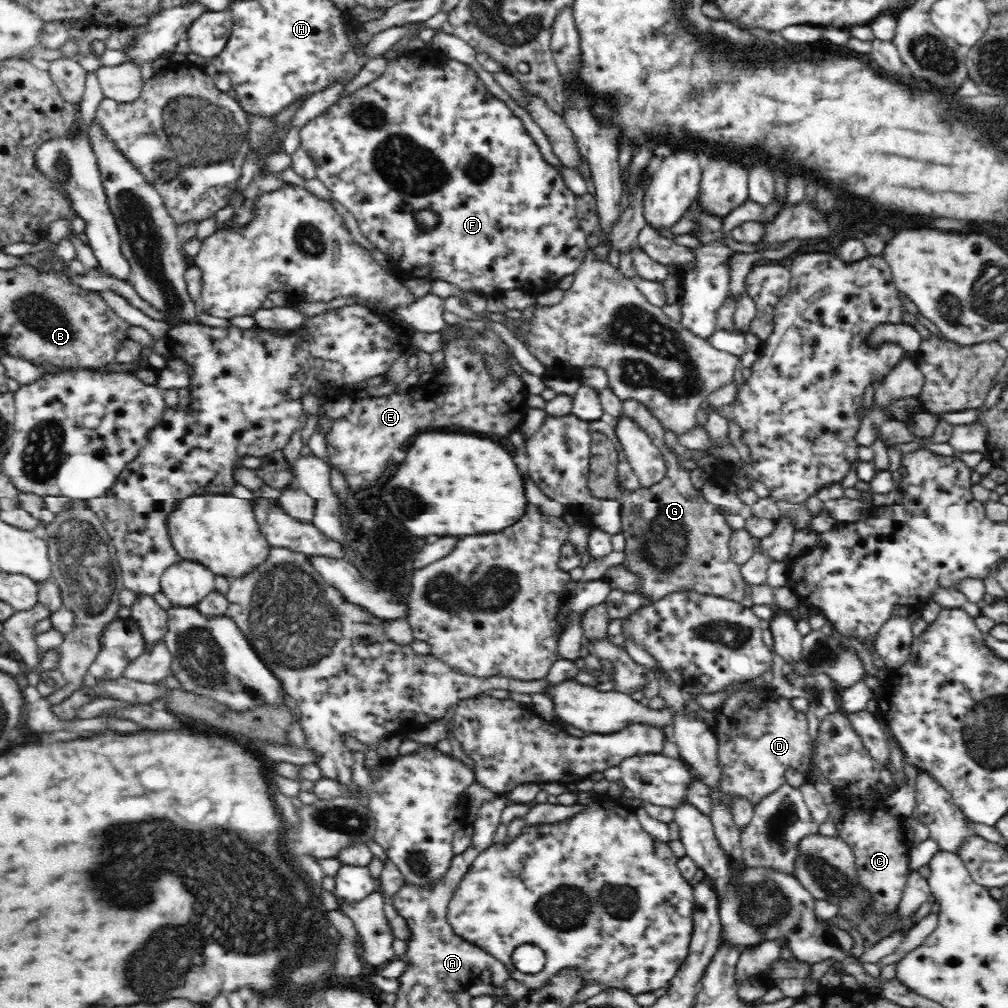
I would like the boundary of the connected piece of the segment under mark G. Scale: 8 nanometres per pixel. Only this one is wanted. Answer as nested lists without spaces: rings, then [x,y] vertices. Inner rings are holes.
[[[636,400],[623,401],[622,414],[638,423],[642,430],[661,450],[668,465],[666,477],[650,489],[630,493],[620,490],[617,485],[617,455],[610,450],[605,440],[595,435],[591,440],[589,458],[589,489],[596,497],[617,498],[623,503],[622,532],[624,554],[622,566],[632,571],[639,578],[639,587],[635,594],[656,602],[663,596],[678,591],[696,591],[701,595],[725,597],[741,603],[748,592],[744,591],[745,580],[739,572],[740,566],[729,554],[730,527],[722,511],[705,502],[701,492],[692,486],[692,468],[672,452],[672,446],[664,442],[664,428],[642,404]]]

